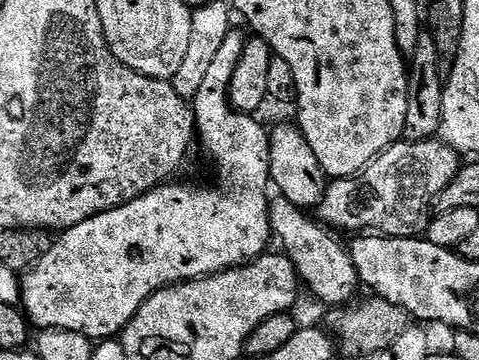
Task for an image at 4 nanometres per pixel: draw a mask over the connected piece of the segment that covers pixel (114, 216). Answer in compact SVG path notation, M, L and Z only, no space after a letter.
M233 28L229 32L229 36L225 36L221 49L216 53L214 60L209 63L205 81L201 83L201 92L197 92L197 96L193 99L197 142L200 147L203 145L204 152L211 157L212 164L219 169L219 174L223 177L219 182L219 186L187 187L175 186L176 184L157 186L149 193L142 194L139 198L134 198L132 202L126 202L124 206L101 212L73 228L62 231L56 237L59 239L48 250L46 247L40 253L34 268L26 271L21 278L21 309L31 319L32 327L38 328L40 331L68 330L69 332L83 334L86 338L92 340L111 340L116 336L122 335L123 330L129 324L129 320L133 320L133 316L137 316L141 304L145 304L145 300L149 300L151 294L156 294L157 291L164 290L166 286L173 286L177 282L191 282L194 278L207 278L209 275L219 274L223 270L232 270L234 266L250 264L268 249L267 241L272 241L273 238L271 221L269 220L269 193L267 194L267 186L269 190L272 185L271 173L269 172L269 140L271 136L268 127L266 125L263 127L258 122L258 117L255 114L242 114L241 111L232 106L229 97L233 72L241 60L241 52L245 52L247 39L248 35L246 33L242 34L239 28Z

